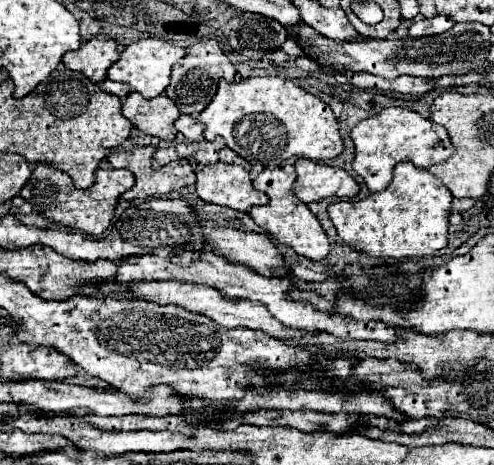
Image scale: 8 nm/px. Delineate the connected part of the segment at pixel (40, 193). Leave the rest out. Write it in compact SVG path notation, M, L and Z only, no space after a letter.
M38 162L34 166L32 176L24 184L24 188L20 190L20 196L32 204L36 214L42 214L54 222L62 222L64 226L82 230L86 234L100 236L110 226L118 196L122 192L130 190L132 186L134 186L134 174L130 174L130 170L102 170L102 168L98 168L96 182L86 190L76 190L72 184L72 178L66 172L62 172L50 164Z

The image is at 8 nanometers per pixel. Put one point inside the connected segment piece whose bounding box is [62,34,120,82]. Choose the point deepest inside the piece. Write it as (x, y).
(93, 58)

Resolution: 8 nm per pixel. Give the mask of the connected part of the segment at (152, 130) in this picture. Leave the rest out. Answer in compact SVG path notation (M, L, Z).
M130 92L122 104L122 114L144 134L174 140L174 120L180 116L178 106L168 96L144 98L138 92Z

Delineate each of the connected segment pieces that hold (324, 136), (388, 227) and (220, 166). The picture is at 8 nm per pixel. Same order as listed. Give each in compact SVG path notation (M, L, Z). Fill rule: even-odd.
M246 78L236 82L220 82L216 96L198 114L198 122L206 126L206 140L222 136L226 146L252 166L260 164L268 168L292 156L330 160L344 150L338 122L330 106L284 78Z
M400 162L388 188L358 202L334 202L328 206L328 216L346 244L370 256L396 259L432 256L448 244L450 202L452 194L440 178L410 162Z
M190 160L196 172L196 192L204 202L248 212L252 206L266 204L268 196L254 190L250 174L242 166L216 162L202 166Z

